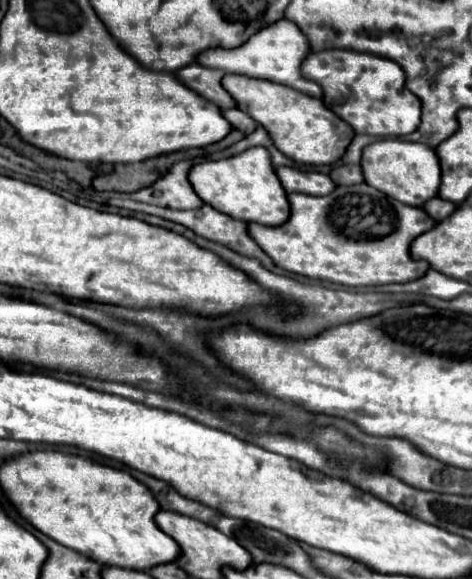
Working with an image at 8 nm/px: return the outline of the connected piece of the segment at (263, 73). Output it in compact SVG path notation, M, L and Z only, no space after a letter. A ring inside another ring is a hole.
M279 19L279 21L275 21L275 25L267 25L267 29L259 29L259 33L251 35L243 45L239 45L235 49L207 49L207 51L199 53L197 63L215 67L215 69L223 69L225 73L239 73L239 75L247 75L247 77L279 81L283 85L291 85L291 87L299 89L301 93L321 97L321 93L323 93L321 87L305 77L301 77L301 73L299 73L299 65L307 53L309 53L309 45L307 45L307 37L303 35L303 31L299 31L299 27L293 21Z

